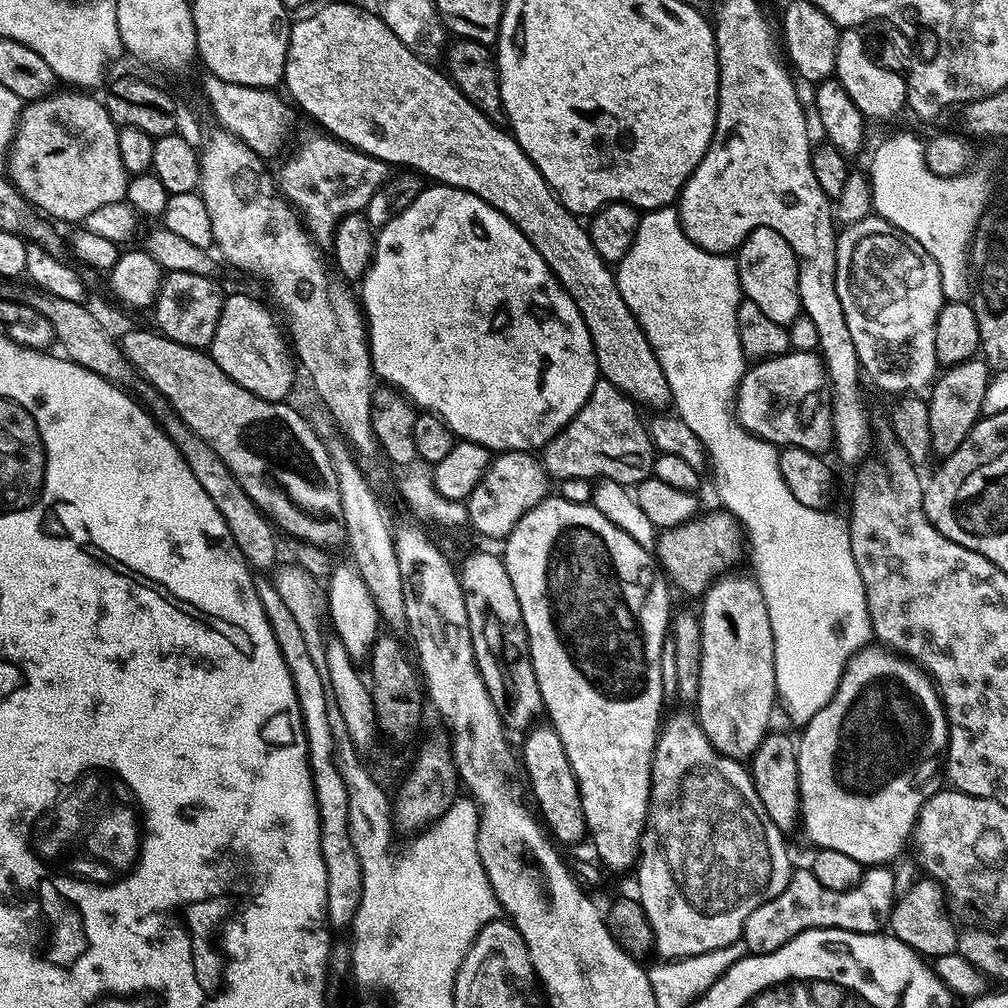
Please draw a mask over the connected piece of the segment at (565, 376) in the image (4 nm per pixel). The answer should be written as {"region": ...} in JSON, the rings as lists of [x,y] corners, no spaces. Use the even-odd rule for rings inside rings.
{"region":[[[433,183],[420,189],[417,197],[398,213],[392,221],[379,229],[376,238],[376,254],[372,266],[359,285],[358,300],[366,317],[368,347],[372,353],[372,370],[387,385],[399,388],[417,409],[427,410],[441,416],[450,426],[452,435],[460,440],[469,440],[488,448],[492,454],[501,452],[535,453],[549,444],[564,427],[571,422],[574,414],[582,410],[590,390],[594,390],[598,379],[596,355],[586,330],[586,322],[570,294],[556,280],[556,275],[546,266],[542,254],[494,206],[482,202],[478,194],[470,194],[449,184]]]}

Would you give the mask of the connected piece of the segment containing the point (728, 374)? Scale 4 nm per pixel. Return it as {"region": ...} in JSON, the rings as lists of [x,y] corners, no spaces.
{"region":[[[669,206],[667,208],[653,208],[641,215],[640,225],[634,234],[634,242],[627,254],[615,265],[614,271],[616,273],[616,285],[626,302],[626,306],[630,306],[638,326],[646,334],[646,338],[666,374],[666,382],[670,382],[675,415],[679,416],[682,422],[686,422],[686,426],[690,426],[690,430],[694,430],[694,434],[698,434],[704,451],[710,459],[710,468],[712,464],[713,470],[716,471],[716,492],[720,495],[721,502],[724,503],[721,505],[739,520],[741,527],[746,531],[746,540],[750,545],[750,560],[752,556],[752,568],[756,571],[754,579],[760,585],[760,593],[766,602],[766,610],[770,618],[770,630],[774,634],[776,694],[782,704],[784,700],[785,706],[788,707],[789,718],[797,726],[806,725],[810,722],[810,718],[814,718],[814,714],[818,714],[818,710],[822,710],[822,706],[826,706],[826,702],[830,702],[834,690],[838,690],[838,682],[842,678],[844,668],[848,665],[848,659],[873,639],[872,623],[868,617],[868,607],[866,606],[866,594],[862,586],[862,574],[858,574],[858,566],[854,562],[854,554],[850,550],[850,530],[847,519],[843,515],[840,517],[838,513],[832,512],[833,510],[802,506],[802,502],[798,502],[798,498],[794,498],[794,494],[790,494],[790,486],[786,486],[786,482],[782,478],[780,452],[777,445],[768,440],[763,440],[761,436],[755,436],[753,432],[746,431],[741,426],[740,421],[736,419],[734,411],[736,390],[745,374],[746,361],[738,338],[738,306],[742,299],[742,293],[739,283],[728,284],[728,272],[730,276],[729,257],[699,248],[689,236],[685,236],[683,228],[680,227],[677,209]]]}

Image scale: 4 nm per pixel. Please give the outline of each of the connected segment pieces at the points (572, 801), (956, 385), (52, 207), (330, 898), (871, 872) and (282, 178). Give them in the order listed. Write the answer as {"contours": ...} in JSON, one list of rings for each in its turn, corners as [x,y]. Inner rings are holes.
{"contours":[[[[551,726],[540,727],[533,727],[524,740],[524,768],[528,771],[529,782],[532,783],[532,796],[540,807],[538,814],[543,827],[561,845],[576,844],[588,836],[586,814],[582,810],[576,775],[570,766],[570,758],[566,758],[566,746],[562,746],[562,738],[556,729]]],[[[973,358],[945,367],[931,385],[932,397],[927,397],[928,425],[930,426],[931,455],[943,458],[954,454],[982,416],[982,398],[990,379],[990,369],[983,359]]],[[[63,90],[23,105],[19,124],[7,154],[6,172],[17,190],[28,199],[33,208],[53,221],[84,221],[98,206],[124,200],[128,195],[130,173],[122,166],[118,154],[118,125],[110,118],[103,103],[95,95],[80,90]]],[[[256,580],[256,593],[267,620],[274,630],[275,641],[282,650],[283,661],[290,670],[291,681],[294,682],[295,696],[298,698],[300,716],[303,718],[304,733],[307,738],[308,765],[311,767],[312,785],[315,786],[315,800],[319,810],[320,845],[322,858],[326,863],[327,874],[327,916],[329,927],[333,930],[351,927],[362,896],[361,860],[354,851],[350,840],[348,815],[351,807],[345,790],[345,782],[335,762],[334,738],[330,733],[327,721],[326,706],[330,702],[325,677],[318,673],[314,662],[310,659],[302,630],[298,627],[293,614],[287,609],[285,602],[278,595],[275,583]]],[[[872,866],[854,886],[845,892],[826,890],[807,867],[797,867],[788,880],[786,890],[770,902],[762,902],[750,918],[746,918],[743,940],[749,953],[765,956],[790,942],[798,934],[815,928],[837,928],[847,932],[880,932],[889,923],[896,902],[894,872],[888,866]]],[[[319,135],[310,137],[297,150],[293,168],[282,169],[280,176],[278,172],[278,187],[284,199],[299,210],[313,239],[328,246],[342,217],[365,211],[370,198],[388,180],[390,168],[378,158],[349,148],[341,140]]]]}

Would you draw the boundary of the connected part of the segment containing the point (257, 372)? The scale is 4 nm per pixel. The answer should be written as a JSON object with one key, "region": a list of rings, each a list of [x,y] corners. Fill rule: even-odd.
{"region":[[[244,292],[225,295],[218,330],[214,330],[210,345],[210,355],[231,380],[242,386],[242,390],[250,390],[250,394],[267,400],[284,402],[289,399],[288,391],[298,373],[293,349],[281,325],[279,328],[275,318],[268,313],[267,306],[259,304],[254,297]]]}

